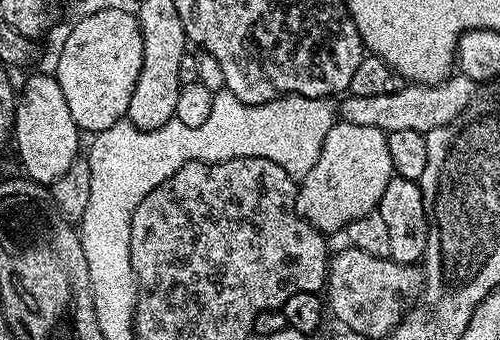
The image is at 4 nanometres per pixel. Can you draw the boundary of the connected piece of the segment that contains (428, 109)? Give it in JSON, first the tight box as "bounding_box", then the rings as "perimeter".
{"bounding_box":[338,72,478,134],"perimeter":[[[456,72],[445,82],[436,86],[417,86],[406,84],[398,92],[386,96],[348,96],[339,103],[338,114],[350,124],[366,124],[370,128],[378,128],[385,132],[402,132],[402,128],[410,128],[410,132],[429,134],[434,128],[445,126],[463,119],[468,105],[476,98],[478,84],[464,74]]]}

